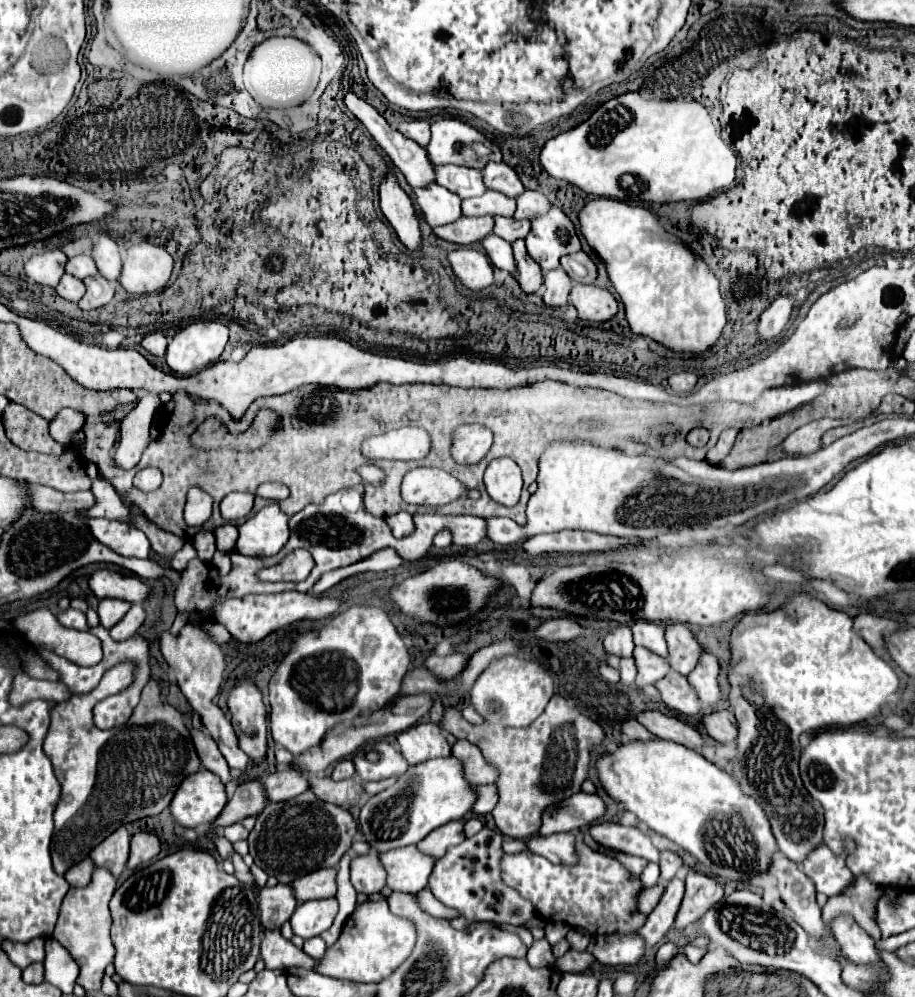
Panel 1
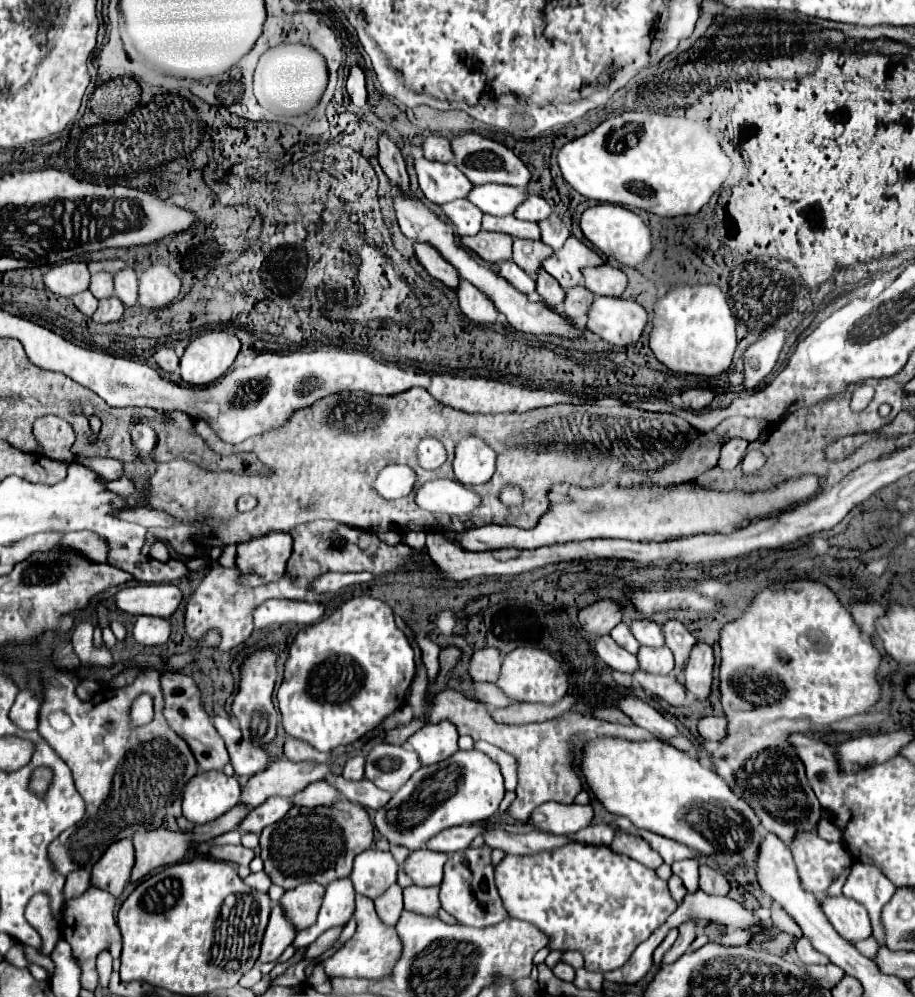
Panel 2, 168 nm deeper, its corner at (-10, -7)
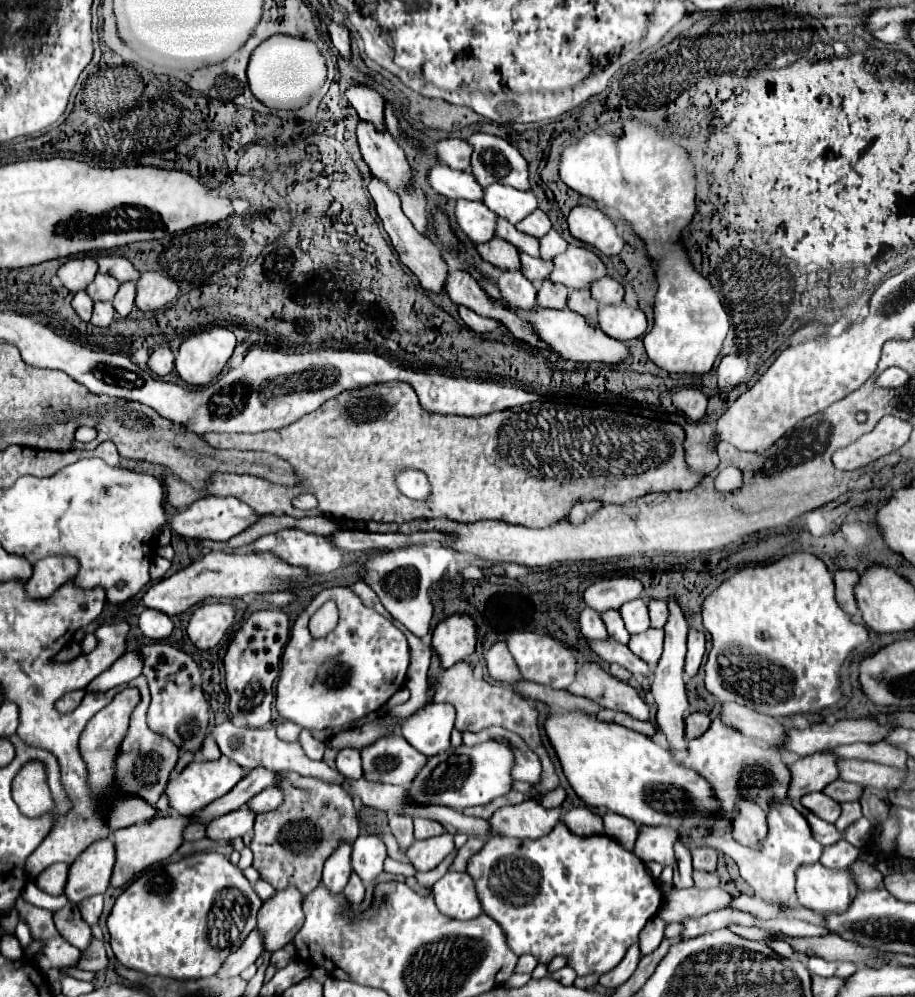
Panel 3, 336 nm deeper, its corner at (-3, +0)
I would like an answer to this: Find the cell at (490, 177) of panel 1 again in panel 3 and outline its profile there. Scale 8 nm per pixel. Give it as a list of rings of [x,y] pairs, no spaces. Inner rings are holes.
[[[535,210],[533,214],[529,214],[525,220],[517,224],[517,230],[521,230],[523,234],[531,234],[535,238],[543,238],[547,230],[551,230],[551,220],[543,210]]]

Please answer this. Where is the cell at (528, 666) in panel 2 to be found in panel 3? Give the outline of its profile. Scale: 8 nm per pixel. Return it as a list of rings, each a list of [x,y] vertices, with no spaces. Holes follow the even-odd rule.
[[[513,632],[507,638],[507,646],[525,680],[539,682],[539,684],[545,684],[551,688],[567,688],[575,680],[575,672],[579,668],[575,652],[573,652],[573,648],[563,646],[555,638],[533,634],[533,632]]]

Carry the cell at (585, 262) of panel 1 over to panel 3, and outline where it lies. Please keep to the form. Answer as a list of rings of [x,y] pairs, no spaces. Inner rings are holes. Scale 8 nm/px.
[[[603,276],[603,278],[599,278],[597,282],[593,282],[591,294],[593,294],[593,298],[595,298],[599,304],[605,306],[605,304],[621,304],[625,290],[623,290],[623,286],[621,286],[617,280],[613,280],[611,276]]]

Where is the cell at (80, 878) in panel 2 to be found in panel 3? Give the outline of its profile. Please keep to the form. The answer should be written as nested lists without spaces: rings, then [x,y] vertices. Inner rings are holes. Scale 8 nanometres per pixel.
[[[53,864],[47,870],[43,870],[43,874],[37,876],[35,884],[37,884],[39,890],[43,890],[43,892],[47,892],[51,896],[59,896],[59,894],[63,894],[67,874],[69,874],[67,864]]]

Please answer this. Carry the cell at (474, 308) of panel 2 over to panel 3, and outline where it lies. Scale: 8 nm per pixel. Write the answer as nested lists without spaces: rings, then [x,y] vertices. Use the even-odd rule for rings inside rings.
[[[459,306],[459,316],[463,318],[463,322],[477,334],[489,334],[493,332],[495,328],[499,328],[499,324],[491,318],[483,318],[479,314],[475,314],[473,310],[467,310],[465,306]]]

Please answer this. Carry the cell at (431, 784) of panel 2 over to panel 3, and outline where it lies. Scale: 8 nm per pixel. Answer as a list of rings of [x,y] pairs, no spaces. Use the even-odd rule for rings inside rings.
[[[487,740],[471,748],[461,746],[457,750],[449,750],[445,754],[437,754],[429,758],[429,762],[423,766],[423,770],[413,780],[409,788],[409,796],[417,804],[445,804],[455,810],[487,804],[493,798],[511,792],[513,762],[515,762],[515,756],[513,756],[511,746],[499,740]]]

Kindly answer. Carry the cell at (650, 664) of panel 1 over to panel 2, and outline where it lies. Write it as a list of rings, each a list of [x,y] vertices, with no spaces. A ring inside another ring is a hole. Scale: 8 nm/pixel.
[[[640,647],[640,669],[652,675],[670,675],[674,669],[674,657],[666,647]]]

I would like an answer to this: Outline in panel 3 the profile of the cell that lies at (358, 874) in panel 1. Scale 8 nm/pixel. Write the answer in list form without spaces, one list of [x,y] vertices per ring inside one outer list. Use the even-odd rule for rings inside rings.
[[[361,834],[353,842],[351,864],[365,884],[373,882],[383,872],[385,858],[387,858],[387,850],[377,834]]]

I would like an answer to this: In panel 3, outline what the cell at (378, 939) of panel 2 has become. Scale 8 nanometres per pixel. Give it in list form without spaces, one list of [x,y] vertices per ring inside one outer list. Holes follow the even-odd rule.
[[[351,872],[351,878],[349,878],[349,882],[347,882],[347,886],[345,886],[345,896],[351,900],[351,902],[363,902],[363,898],[365,898],[365,886],[363,886],[363,882],[361,882],[361,878],[355,874],[355,872]]]

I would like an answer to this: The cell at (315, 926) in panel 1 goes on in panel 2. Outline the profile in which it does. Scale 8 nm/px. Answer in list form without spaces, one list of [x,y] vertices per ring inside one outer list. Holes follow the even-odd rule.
[[[350,879],[332,881],[326,887],[326,895],[324,895],[324,903],[318,913],[318,921],[314,925],[302,929],[296,935],[294,947],[308,947],[324,931],[328,931],[332,927],[344,927],[354,915],[354,895],[356,893],[354,893]]]

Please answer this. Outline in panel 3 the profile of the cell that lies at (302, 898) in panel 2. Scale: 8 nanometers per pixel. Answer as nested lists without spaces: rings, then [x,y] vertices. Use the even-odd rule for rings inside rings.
[[[295,888],[277,892],[263,902],[257,914],[257,930],[263,934],[265,950],[275,952],[289,944],[303,926],[303,896]]]

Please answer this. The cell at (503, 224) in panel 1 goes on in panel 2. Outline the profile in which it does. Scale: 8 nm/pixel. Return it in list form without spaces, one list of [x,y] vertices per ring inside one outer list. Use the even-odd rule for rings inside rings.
[[[514,239],[512,245],[512,259],[528,273],[528,275],[536,275],[536,271],[542,267],[542,261],[550,255],[550,247],[544,241],[522,241],[522,239]]]

